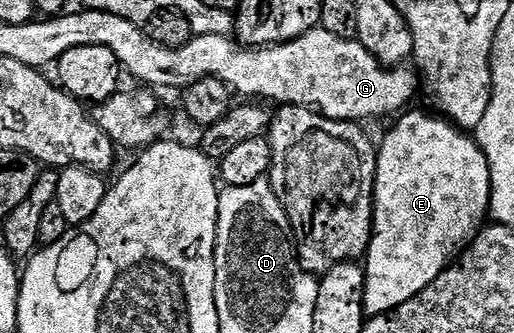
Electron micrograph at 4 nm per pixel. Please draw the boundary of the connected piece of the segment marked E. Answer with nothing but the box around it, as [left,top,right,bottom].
[364,111,491,317]

